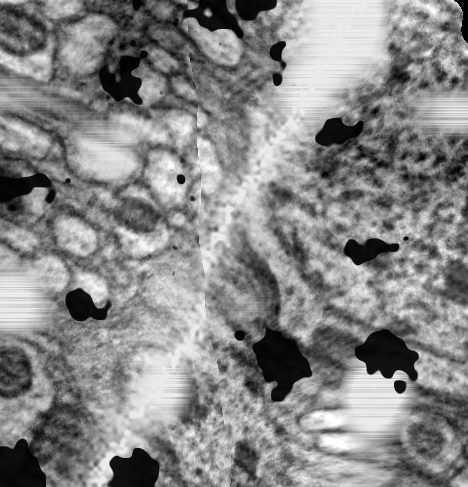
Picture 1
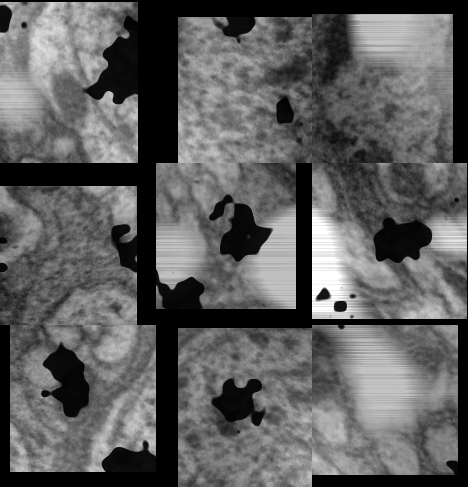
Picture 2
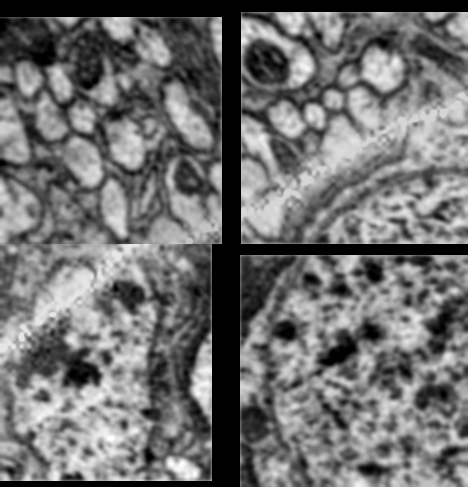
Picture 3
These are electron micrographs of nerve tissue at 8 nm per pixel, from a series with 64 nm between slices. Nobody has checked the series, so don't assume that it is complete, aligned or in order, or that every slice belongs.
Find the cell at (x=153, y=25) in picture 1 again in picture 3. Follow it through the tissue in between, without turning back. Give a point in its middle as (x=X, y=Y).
(x=332, y=98)

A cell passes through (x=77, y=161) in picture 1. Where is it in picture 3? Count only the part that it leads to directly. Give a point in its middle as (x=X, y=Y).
(x=194, y=130)

